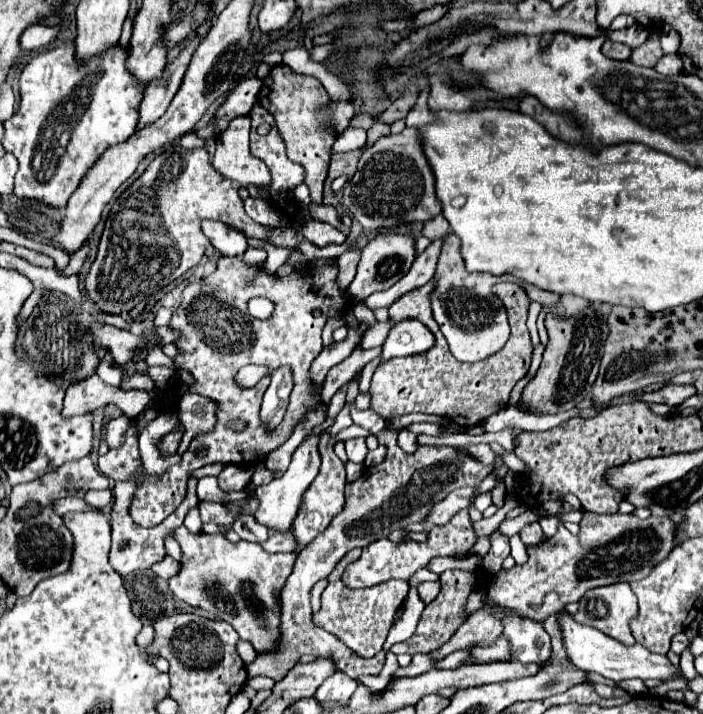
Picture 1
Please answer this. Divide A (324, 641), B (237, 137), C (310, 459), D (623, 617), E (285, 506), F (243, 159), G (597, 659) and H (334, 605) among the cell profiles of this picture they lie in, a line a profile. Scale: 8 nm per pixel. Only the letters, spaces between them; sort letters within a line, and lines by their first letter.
A
B F
C E
D
G
H

